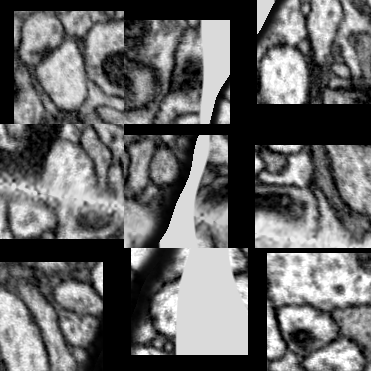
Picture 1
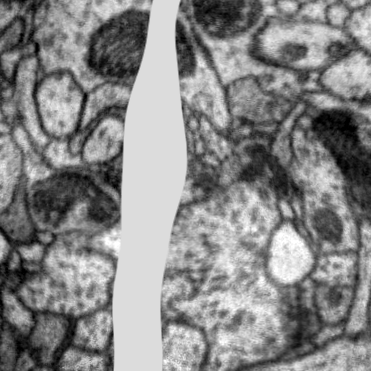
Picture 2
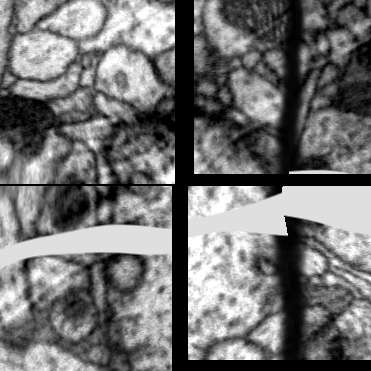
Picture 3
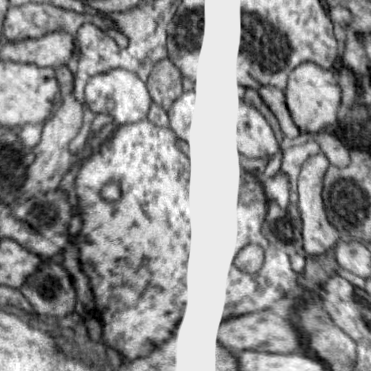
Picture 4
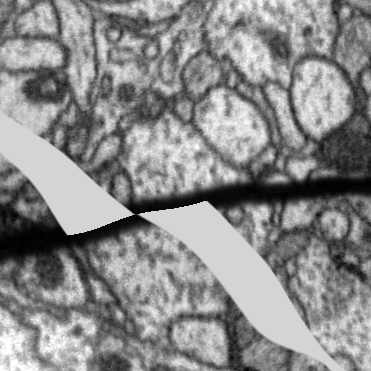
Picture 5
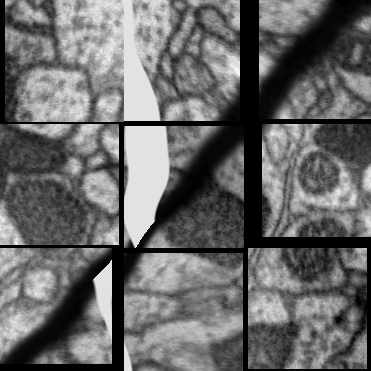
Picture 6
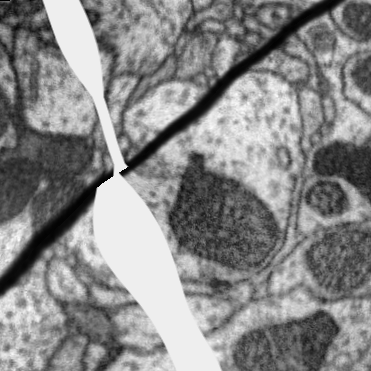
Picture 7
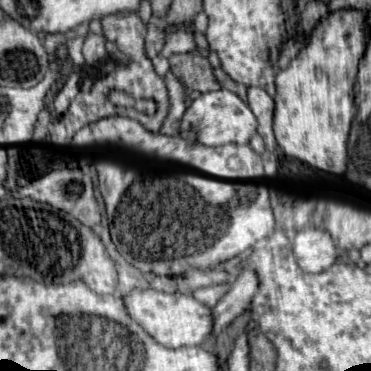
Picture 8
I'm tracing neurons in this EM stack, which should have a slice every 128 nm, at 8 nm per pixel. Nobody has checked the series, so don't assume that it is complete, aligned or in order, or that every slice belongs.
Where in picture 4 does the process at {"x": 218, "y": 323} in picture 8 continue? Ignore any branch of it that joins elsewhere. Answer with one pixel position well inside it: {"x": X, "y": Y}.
{"x": 318, "y": 231}

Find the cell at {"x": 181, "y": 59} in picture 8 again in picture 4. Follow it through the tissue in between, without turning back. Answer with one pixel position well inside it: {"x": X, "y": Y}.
{"x": 165, "y": 85}

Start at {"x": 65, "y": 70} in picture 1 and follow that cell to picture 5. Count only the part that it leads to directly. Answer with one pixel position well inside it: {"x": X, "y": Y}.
{"x": 17, "y": 107}

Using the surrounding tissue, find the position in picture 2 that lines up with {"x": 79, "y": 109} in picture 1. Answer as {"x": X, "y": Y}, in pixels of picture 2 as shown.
{"x": 322, "y": 94}

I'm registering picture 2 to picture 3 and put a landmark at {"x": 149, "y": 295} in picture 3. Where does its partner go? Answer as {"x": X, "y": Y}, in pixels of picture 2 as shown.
{"x": 262, "y": 282}

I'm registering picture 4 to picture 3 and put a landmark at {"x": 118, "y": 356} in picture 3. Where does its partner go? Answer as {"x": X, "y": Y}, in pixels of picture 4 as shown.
{"x": 90, "y": 335}

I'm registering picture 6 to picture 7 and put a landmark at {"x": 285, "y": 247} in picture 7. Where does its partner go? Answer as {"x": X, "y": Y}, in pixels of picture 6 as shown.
{"x": 280, "y": 227}

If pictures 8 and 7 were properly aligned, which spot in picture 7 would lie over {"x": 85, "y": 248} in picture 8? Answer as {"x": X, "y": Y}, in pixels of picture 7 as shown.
{"x": 309, "y": 258}

